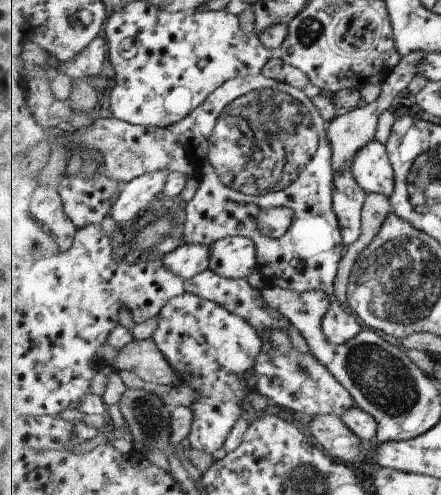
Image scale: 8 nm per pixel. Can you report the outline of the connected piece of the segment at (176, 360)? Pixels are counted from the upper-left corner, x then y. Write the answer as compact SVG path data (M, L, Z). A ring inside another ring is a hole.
M185 292L171 299L158 315L156 330L151 338L157 349L165 354L170 366L181 377L181 384L190 386L196 392L196 400L190 405L194 413L193 427L188 435L188 447L214 454L224 447L225 442L243 415L243 401L251 388L243 377L254 371L259 353L264 349L263 339L245 318L231 313L225 306L206 300L197 294ZM189 375L191 379L185 381Z

